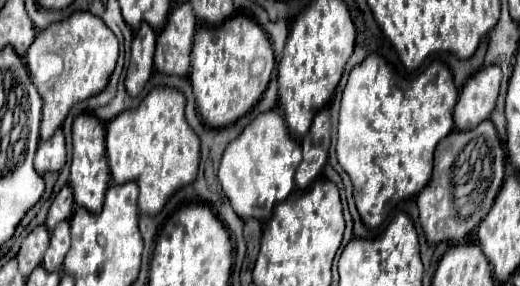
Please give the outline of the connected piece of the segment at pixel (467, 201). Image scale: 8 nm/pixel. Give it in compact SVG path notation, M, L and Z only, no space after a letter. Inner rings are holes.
M490 119L482 121L476 129L472 131L452 131L448 137L444 137L434 155L434 175L430 183L420 191L418 195L418 211L420 211L420 225L424 229L424 235L428 243L436 245L440 241L464 241L464 237L486 217L490 211L500 185L504 179L504 151L496 133L496 127L492 125Z

